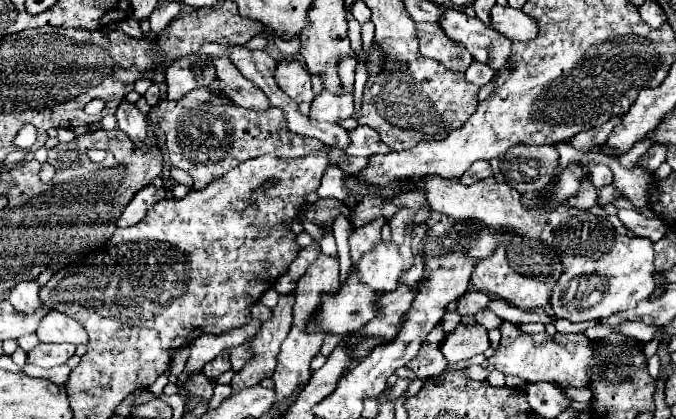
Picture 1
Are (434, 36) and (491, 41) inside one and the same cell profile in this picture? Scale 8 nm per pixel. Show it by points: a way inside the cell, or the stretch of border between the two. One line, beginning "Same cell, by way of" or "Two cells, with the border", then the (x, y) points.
Two cells, with the border (439, 24), (444, 33), (449, 35), (450, 39), (466, 47), (475, 60)

